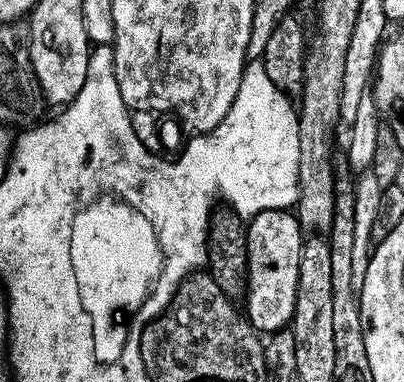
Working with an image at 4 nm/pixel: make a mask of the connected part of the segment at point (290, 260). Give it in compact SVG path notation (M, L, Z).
M265 209L246 225L248 240L248 284L245 315L259 334L276 333L292 323L298 288L299 256L304 242L296 215L289 210Z

